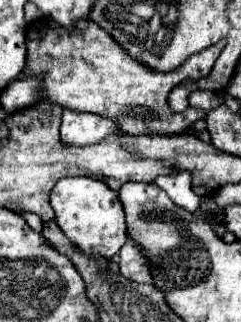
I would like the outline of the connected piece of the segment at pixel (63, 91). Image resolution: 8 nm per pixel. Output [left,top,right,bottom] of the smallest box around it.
[22,18,212,134]

